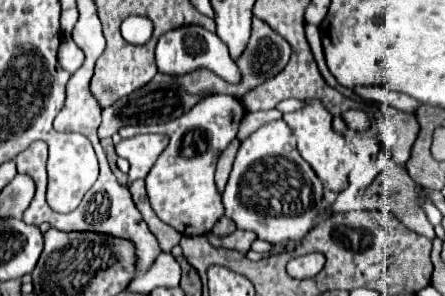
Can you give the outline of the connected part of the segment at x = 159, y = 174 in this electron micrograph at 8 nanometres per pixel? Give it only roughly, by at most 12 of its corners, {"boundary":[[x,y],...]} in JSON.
{"boundary":[[206,96],[160,126],[146,176],[156,216],[180,234],[206,234],[224,208],[214,184],[242,104]]}

